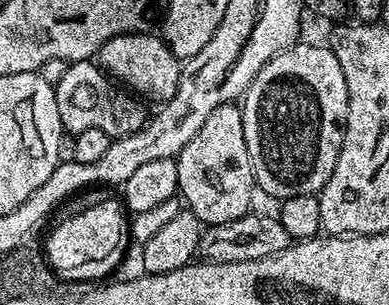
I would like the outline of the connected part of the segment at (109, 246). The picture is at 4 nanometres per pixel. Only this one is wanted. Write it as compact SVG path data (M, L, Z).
M105 197L99 205L83 213L62 218L62 223L48 232L49 240L45 243L48 266L54 272L66 271L73 279L104 280L104 275L120 261L121 242L127 239L127 211L118 200L117 203Z

